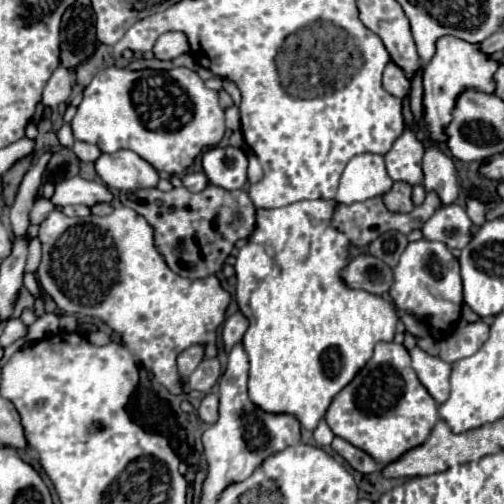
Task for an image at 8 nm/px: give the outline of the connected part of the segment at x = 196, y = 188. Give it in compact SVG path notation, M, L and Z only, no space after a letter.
M188 172L188 174L184 174L182 182L190 192L202 192L210 184L210 182L206 182L206 174L202 174L202 172Z

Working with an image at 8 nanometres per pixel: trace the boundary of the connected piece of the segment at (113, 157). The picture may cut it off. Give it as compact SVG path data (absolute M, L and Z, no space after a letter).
M132 150L102 154L96 160L96 172L112 190L154 188L158 184L158 172L154 170L154 166L150 166L150 162L146 162Z

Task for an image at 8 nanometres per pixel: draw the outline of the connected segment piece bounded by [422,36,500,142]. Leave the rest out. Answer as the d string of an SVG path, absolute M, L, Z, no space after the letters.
M438 38L436 42L436 54L434 58L424 66L424 78L422 78L422 86L424 86L424 96L422 96L422 104L424 104L424 124L428 130L428 136L432 142L448 142L446 138L446 126L450 124L456 100L460 94L464 94L466 90L478 90L484 94L494 94L496 90L496 82L494 82L494 74L498 70L500 62L492 60L490 54L484 54L480 50L480 44L472 44L472 42L462 42L460 38Z

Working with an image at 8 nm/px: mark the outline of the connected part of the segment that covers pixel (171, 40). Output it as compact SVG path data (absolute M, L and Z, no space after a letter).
M166 32L154 44L154 56L158 60L172 60L190 50L188 40L182 32Z

